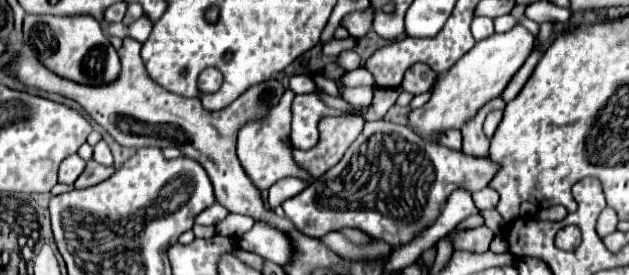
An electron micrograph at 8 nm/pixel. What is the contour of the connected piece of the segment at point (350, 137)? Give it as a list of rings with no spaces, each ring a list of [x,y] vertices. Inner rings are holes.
[[[324,117],[320,121],[318,145],[310,151],[302,151],[292,145],[293,157],[312,177],[320,177],[326,173],[326,169],[334,167],[340,161],[360,131],[362,123],[352,125],[352,121],[344,121],[344,117]]]

